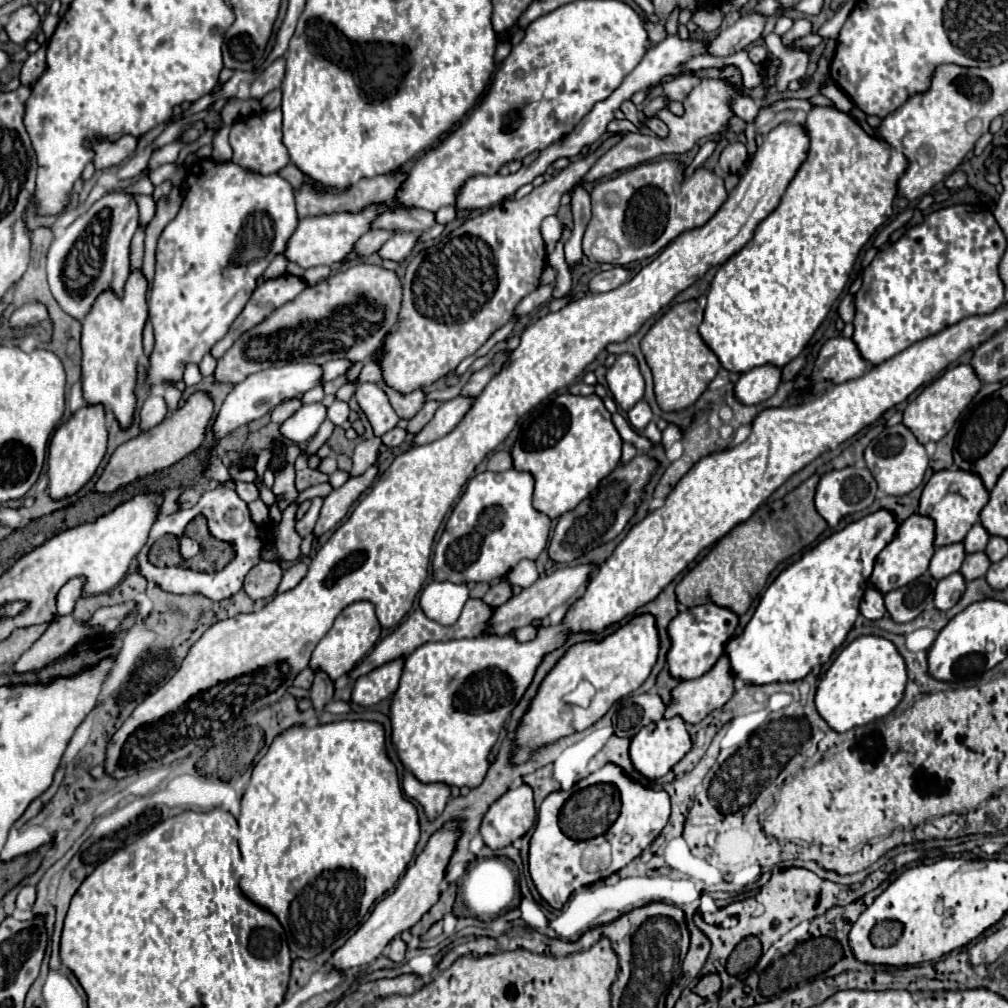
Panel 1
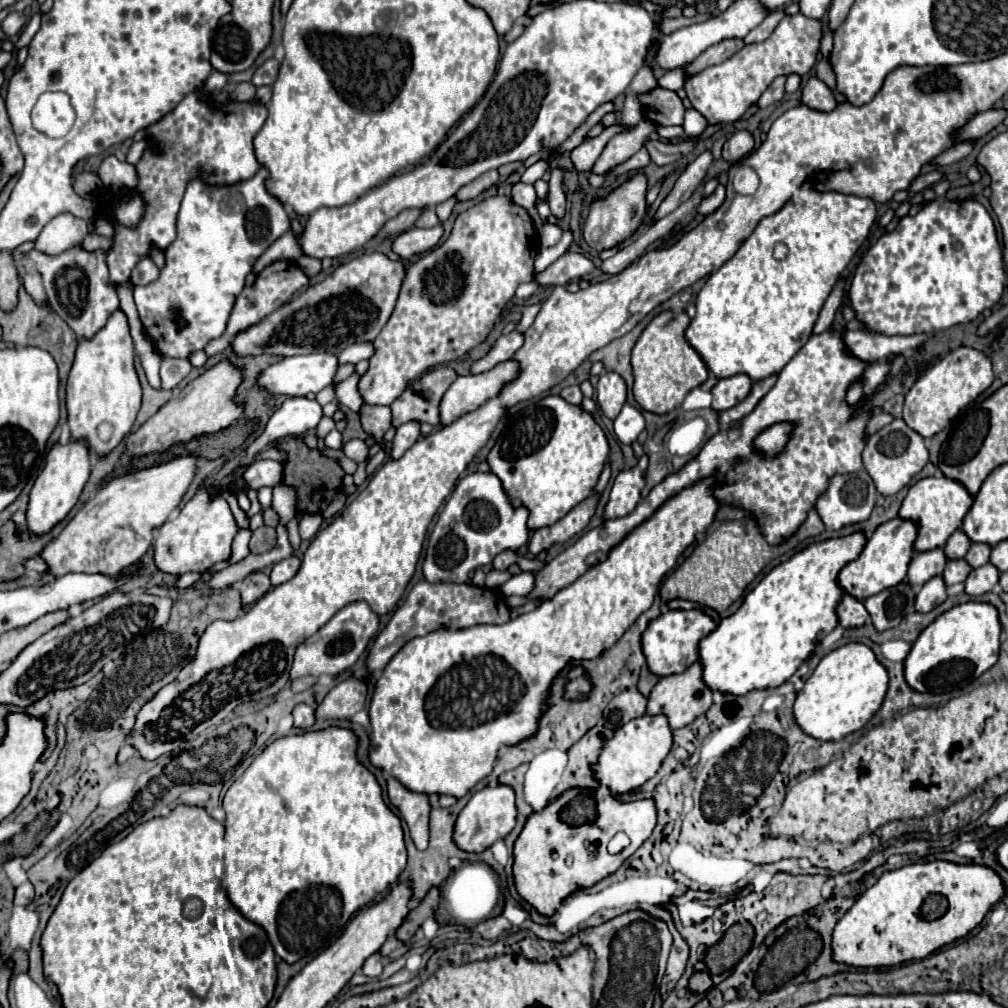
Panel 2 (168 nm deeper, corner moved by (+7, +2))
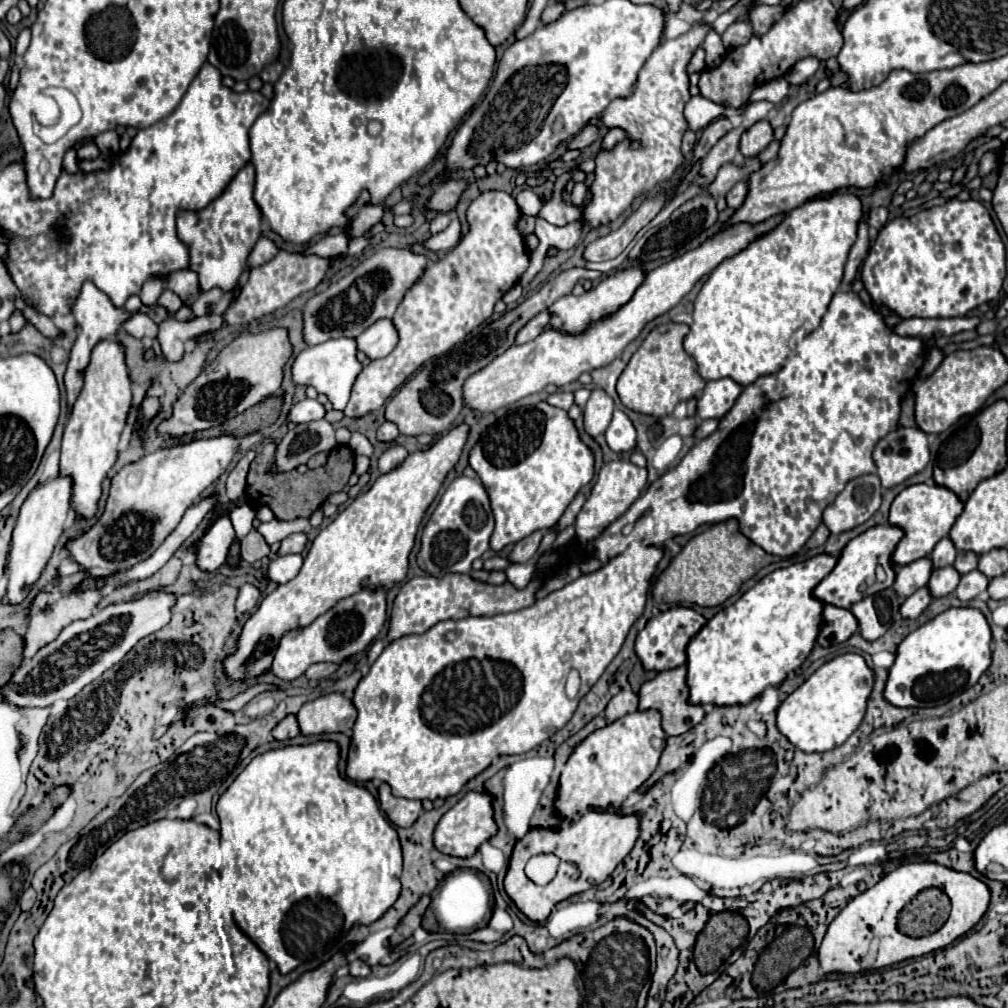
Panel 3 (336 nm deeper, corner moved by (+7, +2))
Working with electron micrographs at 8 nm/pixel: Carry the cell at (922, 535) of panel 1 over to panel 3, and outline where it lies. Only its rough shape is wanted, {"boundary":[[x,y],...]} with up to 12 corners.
{"boundary":[[897,526],[855,536],[815,586],[823,604],[851,608],[895,580]]}

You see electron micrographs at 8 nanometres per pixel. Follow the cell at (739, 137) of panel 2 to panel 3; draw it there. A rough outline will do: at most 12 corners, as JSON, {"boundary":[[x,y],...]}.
{"boundary":[[767,120],[753,124],[741,136],[743,156],[757,156],[773,140]]}

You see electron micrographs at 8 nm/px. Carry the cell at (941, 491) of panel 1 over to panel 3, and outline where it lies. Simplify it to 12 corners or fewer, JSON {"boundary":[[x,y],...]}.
{"boundary":[[907,486],[889,524],[905,534],[895,568],[927,558],[963,502],[943,486]]}

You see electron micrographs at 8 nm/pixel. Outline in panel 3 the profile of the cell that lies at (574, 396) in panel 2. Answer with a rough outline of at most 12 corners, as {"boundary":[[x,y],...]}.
{"boundary":[[557,392],[547,398],[555,408],[569,410],[573,406],[571,392]]}

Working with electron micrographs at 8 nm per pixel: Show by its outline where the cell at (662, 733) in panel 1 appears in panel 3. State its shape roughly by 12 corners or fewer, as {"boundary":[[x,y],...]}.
{"boundary":[[657,710],[589,734],[561,770],[555,814],[619,806],[653,774]]}

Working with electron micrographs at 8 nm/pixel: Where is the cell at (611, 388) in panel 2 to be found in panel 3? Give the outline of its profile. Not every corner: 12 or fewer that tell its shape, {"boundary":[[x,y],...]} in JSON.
{"boundary":[[595,388],[583,408],[585,432],[603,434],[613,400]]}

